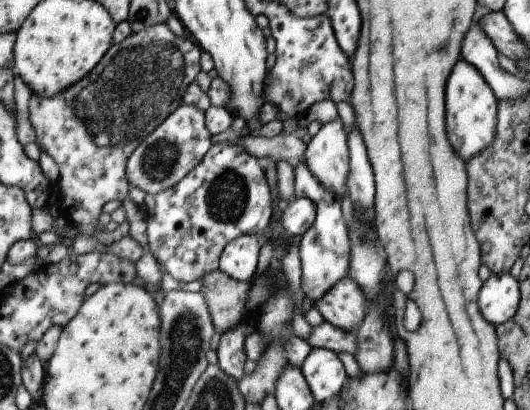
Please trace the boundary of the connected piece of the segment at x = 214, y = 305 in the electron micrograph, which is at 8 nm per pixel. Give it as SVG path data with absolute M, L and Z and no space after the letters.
M257 266L254 276L245 282L229 278L218 268L205 273L201 278L199 292L204 296L211 324L220 334L235 326L245 315L244 298L250 282L259 275L261 268Z

